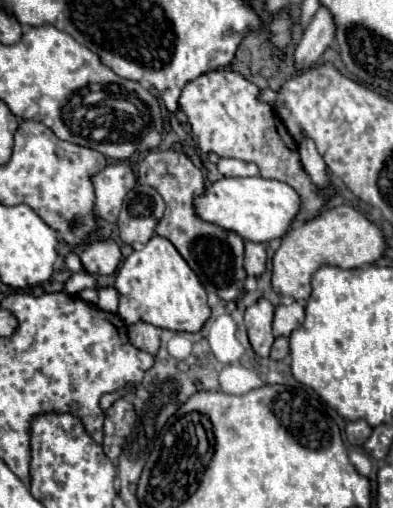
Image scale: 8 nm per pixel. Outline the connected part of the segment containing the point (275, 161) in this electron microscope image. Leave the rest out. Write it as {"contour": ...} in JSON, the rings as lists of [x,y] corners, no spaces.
{"contour":[[[212,70],[186,84],[180,96],[180,110],[186,112],[202,154],[216,152],[220,158],[240,158],[244,162],[254,162],[264,178],[286,182],[298,192],[302,204],[294,222],[316,218],[326,208],[328,200],[338,194],[336,186],[328,184],[324,188],[318,188],[310,180],[300,162],[294,138],[284,128],[278,114],[274,114],[268,104],[258,102],[256,96],[258,86],[250,84],[238,72]]]}

